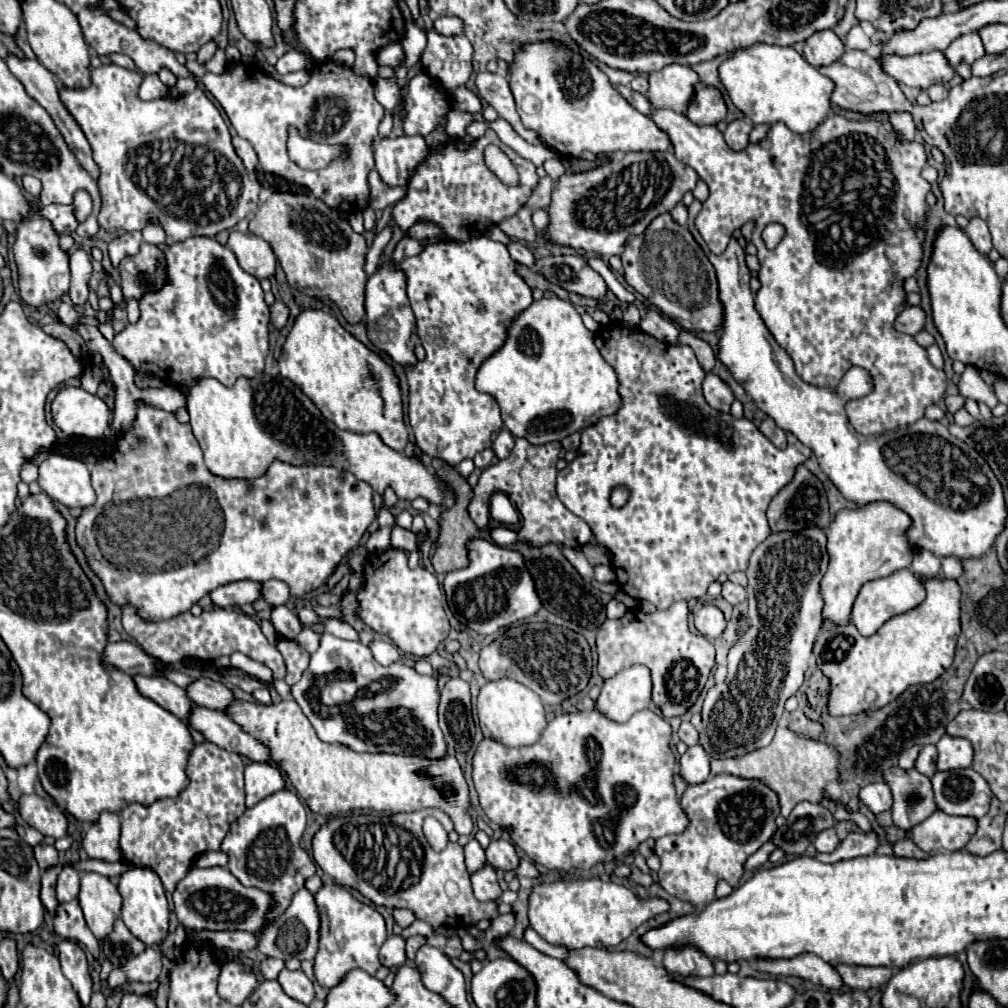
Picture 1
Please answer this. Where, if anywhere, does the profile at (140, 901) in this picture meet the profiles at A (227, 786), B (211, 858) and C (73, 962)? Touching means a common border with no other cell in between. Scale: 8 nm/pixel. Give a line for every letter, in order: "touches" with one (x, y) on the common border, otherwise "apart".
A: touches (155, 873)
B: apart
C: apart

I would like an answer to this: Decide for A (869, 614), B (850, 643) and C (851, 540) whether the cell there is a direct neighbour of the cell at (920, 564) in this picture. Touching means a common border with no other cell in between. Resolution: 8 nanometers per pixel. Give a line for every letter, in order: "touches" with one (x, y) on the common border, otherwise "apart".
A: touches (915, 572)
B: touches (931, 579)
C: touches (912, 559)

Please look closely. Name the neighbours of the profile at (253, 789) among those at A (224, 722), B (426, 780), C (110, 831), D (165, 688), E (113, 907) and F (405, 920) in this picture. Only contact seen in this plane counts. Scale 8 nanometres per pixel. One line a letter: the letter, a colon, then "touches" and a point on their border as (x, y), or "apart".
A: touches (261, 762)
B: touches (278, 766)
C: apart
D: apart
E: apart
F: apart

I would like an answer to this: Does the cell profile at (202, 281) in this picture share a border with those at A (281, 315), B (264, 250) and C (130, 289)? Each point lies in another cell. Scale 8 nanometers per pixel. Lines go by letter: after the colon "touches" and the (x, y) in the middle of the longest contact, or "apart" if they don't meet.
A: touches (269, 316)
B: touches (240, 265)
C: touches (164, 276)

